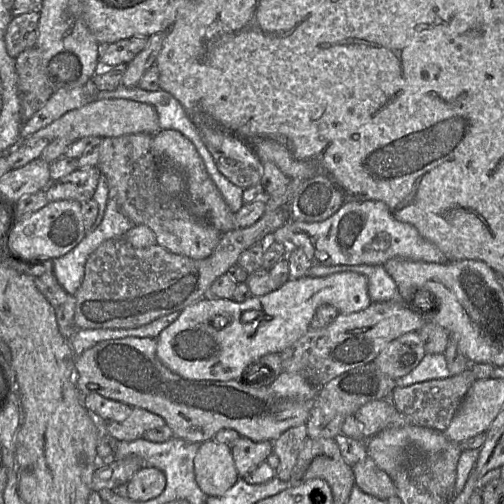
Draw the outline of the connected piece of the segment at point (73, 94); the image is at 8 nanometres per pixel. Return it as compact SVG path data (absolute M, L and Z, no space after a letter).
M93 79L80 87L53 92L46 104L23 123L21 138L36 133L71 110L96 101L98 92Z

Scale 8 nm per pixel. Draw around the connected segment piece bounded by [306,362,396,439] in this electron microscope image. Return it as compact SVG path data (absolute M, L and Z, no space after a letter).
M372 362L336 377L319 389L313 401L306 422L308 438L335 439L341 434L343 422L348 416L354 416L367 403L390 398L395 387L396 380L381 372Z

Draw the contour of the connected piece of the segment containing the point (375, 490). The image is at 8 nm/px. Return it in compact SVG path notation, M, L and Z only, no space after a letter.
M369 456L352 466L352 470L355 485L366 494L386 501L396 496L396 488L390 476Z

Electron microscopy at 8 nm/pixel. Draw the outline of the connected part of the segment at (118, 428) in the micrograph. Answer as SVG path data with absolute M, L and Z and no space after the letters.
M133 407L125 420L108 422L106 425L102 423L102 435L108 434L119 441L134 441L143 438L146 431L165 425L161 416Z

